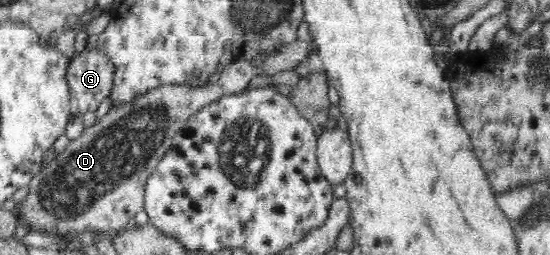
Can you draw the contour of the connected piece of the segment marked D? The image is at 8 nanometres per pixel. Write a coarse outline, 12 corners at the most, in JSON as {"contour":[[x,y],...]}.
{"contour":[[312,54],[238,57],[214,84],[113,104],[39,169],[29,231],[113,235],[188,118]]}

